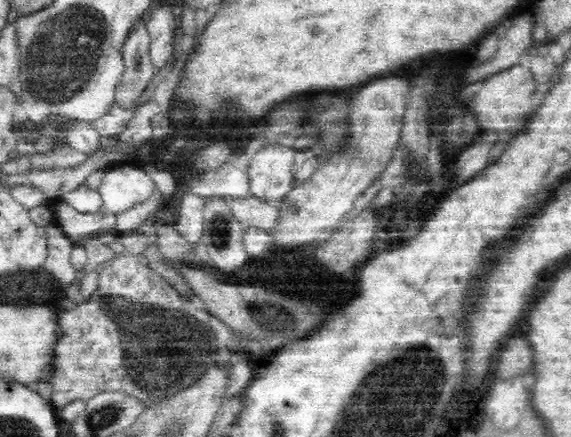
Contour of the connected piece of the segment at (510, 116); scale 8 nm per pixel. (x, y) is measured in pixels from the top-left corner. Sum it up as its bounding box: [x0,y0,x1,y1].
[468,64,538,131]

